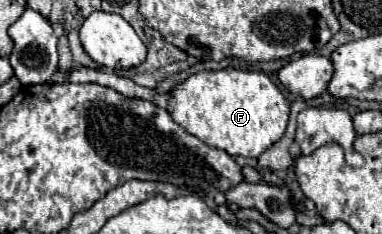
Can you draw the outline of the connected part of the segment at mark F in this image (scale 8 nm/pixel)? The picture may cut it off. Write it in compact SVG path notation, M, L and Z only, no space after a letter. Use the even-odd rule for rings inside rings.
M201 71L171 91L167 111L199 141L227 151L231 157L259 157L277 143L289 119L289 99L261 71Z

